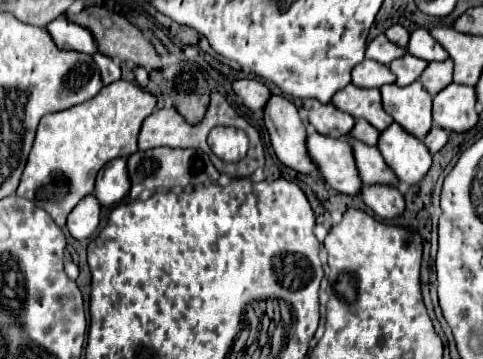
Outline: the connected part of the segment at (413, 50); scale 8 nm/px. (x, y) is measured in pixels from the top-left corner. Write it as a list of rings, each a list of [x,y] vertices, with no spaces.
[[[418,28],[410,34],[410,42],[408,42],[408,52],[416,58],[422,58],[426,62],[440,62],[448,58],[448,52],[430,36],[428,30]]]

